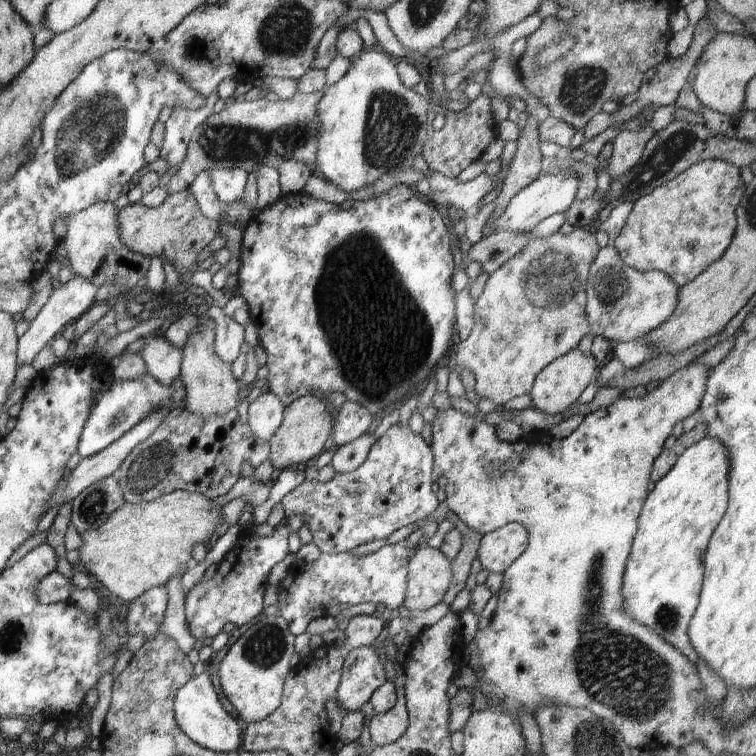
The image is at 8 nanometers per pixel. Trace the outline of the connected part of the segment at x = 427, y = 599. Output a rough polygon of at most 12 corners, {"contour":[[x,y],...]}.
{"contour":[[415,548],[405,606],[426,611],[443,600],[451,560],[439,549]]}

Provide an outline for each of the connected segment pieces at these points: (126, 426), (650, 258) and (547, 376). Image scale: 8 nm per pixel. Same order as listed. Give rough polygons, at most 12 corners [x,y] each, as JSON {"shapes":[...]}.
{"shapes":[[[179,378],[113,381],[91,409],[77,452],[92,457],[151,411],[185,409]],[[721,159],[641,197],[615,241],[678,287],[728,249],[747,188]],[[578,349],[536,376],[532,406],[550,415],[577,402],[597,371]]]}

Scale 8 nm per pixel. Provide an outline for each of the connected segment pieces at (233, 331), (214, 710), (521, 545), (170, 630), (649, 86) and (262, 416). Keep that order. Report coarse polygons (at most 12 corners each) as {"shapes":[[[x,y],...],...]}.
{"shapes":[[[208,306],[216,355],[232,366],[246,349],[244,328],[223,310]],[[209,671],[176,692],[178,727],[216,753],[239,752],[240,722]],[[519,523],[483,536],[477,559],[504,572],[526,551]],[[186,565],[165,585],[162,632],[186,655],[195,637],[185,620],[182,576]],[[706,13],[688,52],[644,73],[636,102],[597,113],[584,128],[594,139],[649,104],[673,106],[717,32]],[[260,394],[248,410],[247,426],[269,444],[281,428],[285,407]]]}

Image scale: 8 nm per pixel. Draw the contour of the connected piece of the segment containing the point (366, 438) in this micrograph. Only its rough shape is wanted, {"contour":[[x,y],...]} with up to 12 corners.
{"contour":[[372,435],[335,448],[337,474],[359,468],[375,444]]}

